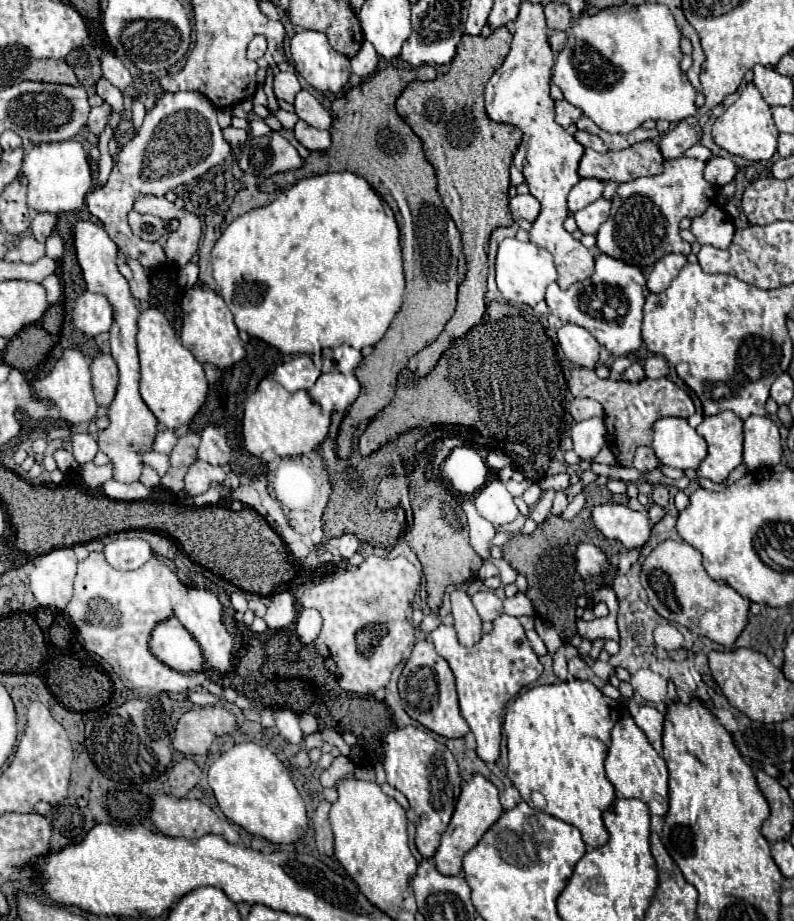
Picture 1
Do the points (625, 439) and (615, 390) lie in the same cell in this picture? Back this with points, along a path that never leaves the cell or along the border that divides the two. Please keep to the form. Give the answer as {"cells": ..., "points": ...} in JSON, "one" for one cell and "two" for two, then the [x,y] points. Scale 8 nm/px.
{"cells":"one","points":[[620,414]]}

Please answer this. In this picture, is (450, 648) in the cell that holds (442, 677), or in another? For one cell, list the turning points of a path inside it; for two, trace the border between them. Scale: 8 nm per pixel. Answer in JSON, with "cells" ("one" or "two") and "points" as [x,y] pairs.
{"cells":"two","points":[[427,637],[428,639],[432,640],[436,653],[438,653],[440,657],[443,657],[449,663],[450,669],[452,669],[452,673]]}

